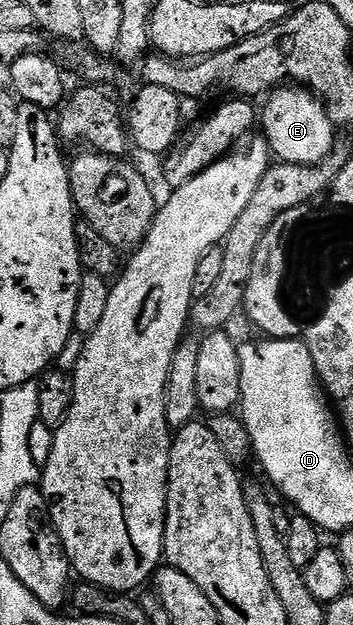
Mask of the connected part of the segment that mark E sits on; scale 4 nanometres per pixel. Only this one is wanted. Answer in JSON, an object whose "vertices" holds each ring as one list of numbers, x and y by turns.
{"vertices":[[283,85,269,96,264,127,273,154,283,163,320,163,330,157,336,146,336,128,326,111,326,104,302,85]]}

